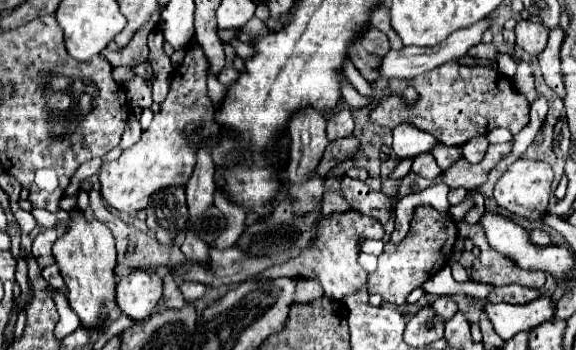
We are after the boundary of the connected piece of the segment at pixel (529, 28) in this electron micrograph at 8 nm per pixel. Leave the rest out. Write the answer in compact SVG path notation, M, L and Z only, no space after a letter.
M523 19L515 27L515 43L531 55L537 55L545 49L547 43L547 29L541 23L533 23Z

